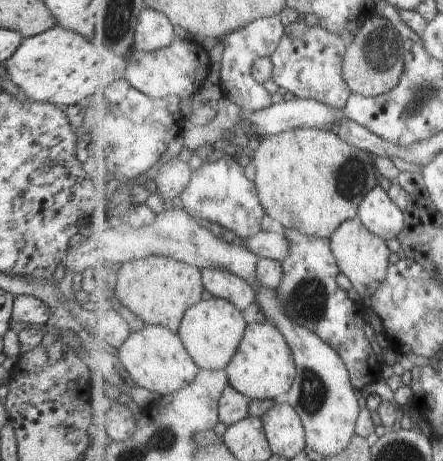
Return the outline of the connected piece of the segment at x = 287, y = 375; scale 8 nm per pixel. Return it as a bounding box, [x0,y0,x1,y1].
[227,323,299,400]

